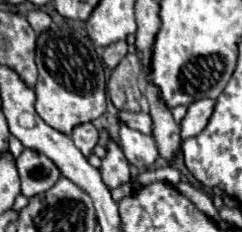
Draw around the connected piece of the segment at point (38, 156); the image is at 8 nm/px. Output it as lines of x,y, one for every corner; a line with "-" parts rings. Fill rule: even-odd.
23,150
17,158
17,170
21,176
21,192
31,198
47,192
61,176
59,168
45,154
37,150

